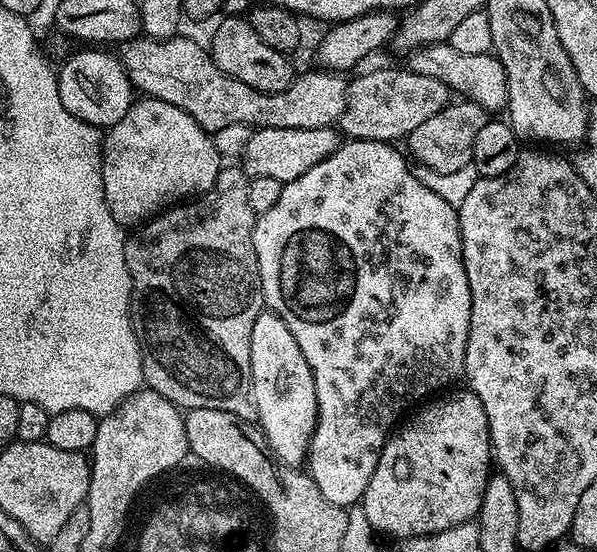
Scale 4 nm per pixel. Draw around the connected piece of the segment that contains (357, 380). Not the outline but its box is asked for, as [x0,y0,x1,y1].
[253,139,471,509]

